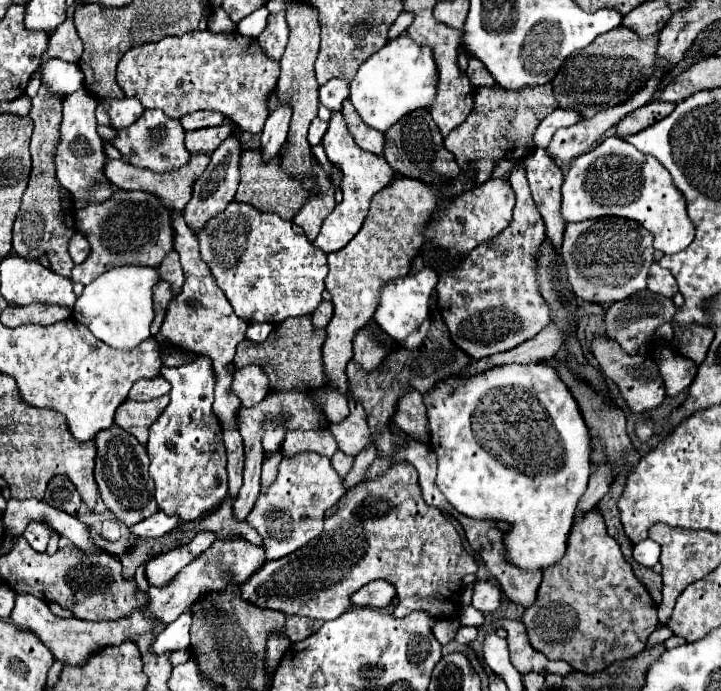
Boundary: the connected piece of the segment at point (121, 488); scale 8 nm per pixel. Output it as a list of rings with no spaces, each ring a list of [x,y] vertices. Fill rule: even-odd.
[[[111,425],[111,429],[97,431],[95,435],[95,481],[99,485],[99,495],[105,507],[121,521],[125,527],[133,527],[135,523],[151,517],[159,507],[155,503],[155,483],[147,471],[149,457],[145,445],[141,445],[131,433],[121,431],[121,427]]]

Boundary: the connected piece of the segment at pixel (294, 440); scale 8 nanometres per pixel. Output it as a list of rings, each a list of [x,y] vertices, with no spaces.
[[[315,429],[315,431],[289,431],[285,435],[285,441],[283,441],[283,447],[281,447],[281,453],[285,457],[295,457],[297,453],[303,453],[303,451],[315,451],[319,455],[325,455],[325,457],[333,457],[333,453],[337,451],[337,443],[331,435],[329,429]]]

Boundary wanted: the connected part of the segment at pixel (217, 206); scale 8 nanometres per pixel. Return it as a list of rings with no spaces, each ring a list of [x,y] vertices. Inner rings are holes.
[[[235,127],[233,133],[211,153],[209,165],[203,171],[201,179],[195,181],[193,185],[193,197],[185,207],[185,221],[191,229],[201,229],[211,217],[215,217],[217,213],[223,211],[223,207],[227,207],[229,201],[233,201],[237,185],[239,185],[239,163],[241,163],[241,153],[243,153],[243,141],[241,141],[241,133]]]

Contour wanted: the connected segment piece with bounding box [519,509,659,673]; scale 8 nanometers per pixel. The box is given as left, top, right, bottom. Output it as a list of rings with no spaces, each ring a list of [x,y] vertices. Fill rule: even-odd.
[[[595,509],[585,513],[585,517],[575,523],[567,541],[569,549],[565,551],[561,563],[557,563],[555,567],[547,567],[535,603],[525,609],[519,621],[523,621],[523,625],[527,627],[531,645],[547,659],[561,659],[567,661],[575,671],[595,673],[603,671],[615,661],[631,659],[639,651],[643,651],[647,637],[659,625],[657,607],[643,583],[633,575],[631,565],[623,559],[619,543],[607,535],[603,517]]]

